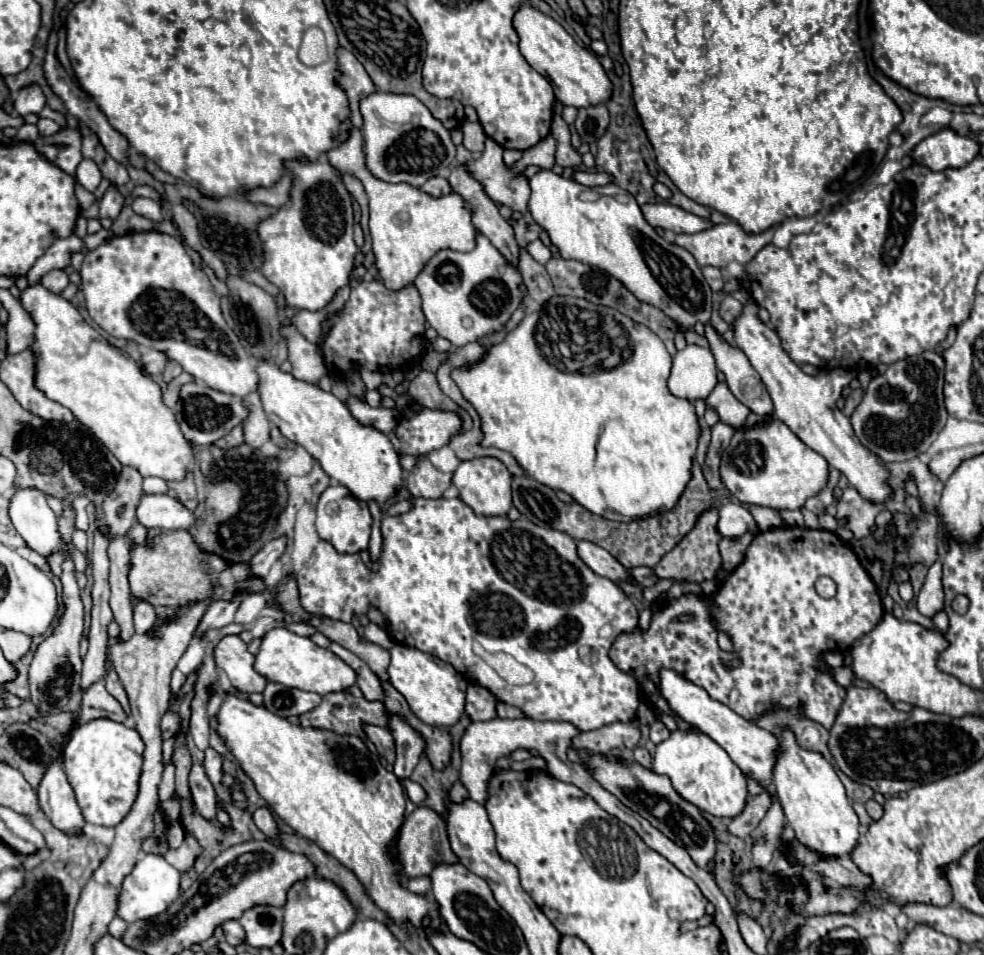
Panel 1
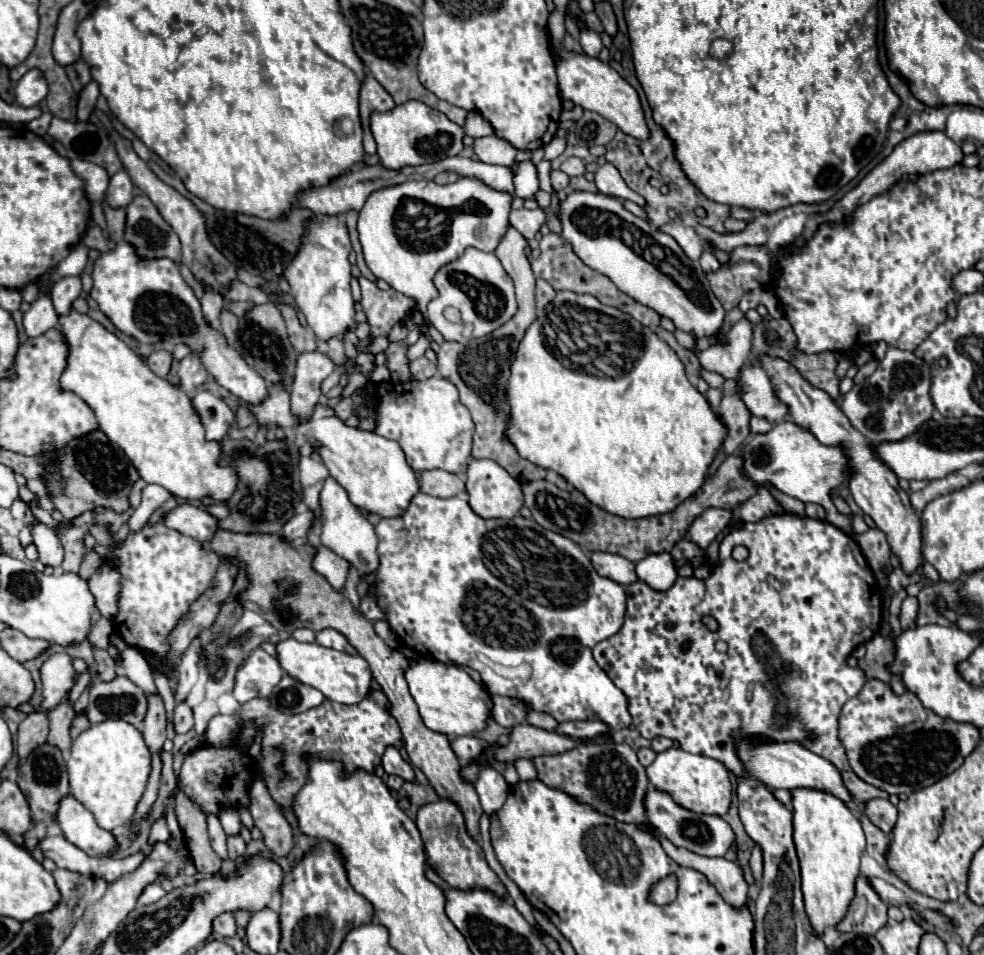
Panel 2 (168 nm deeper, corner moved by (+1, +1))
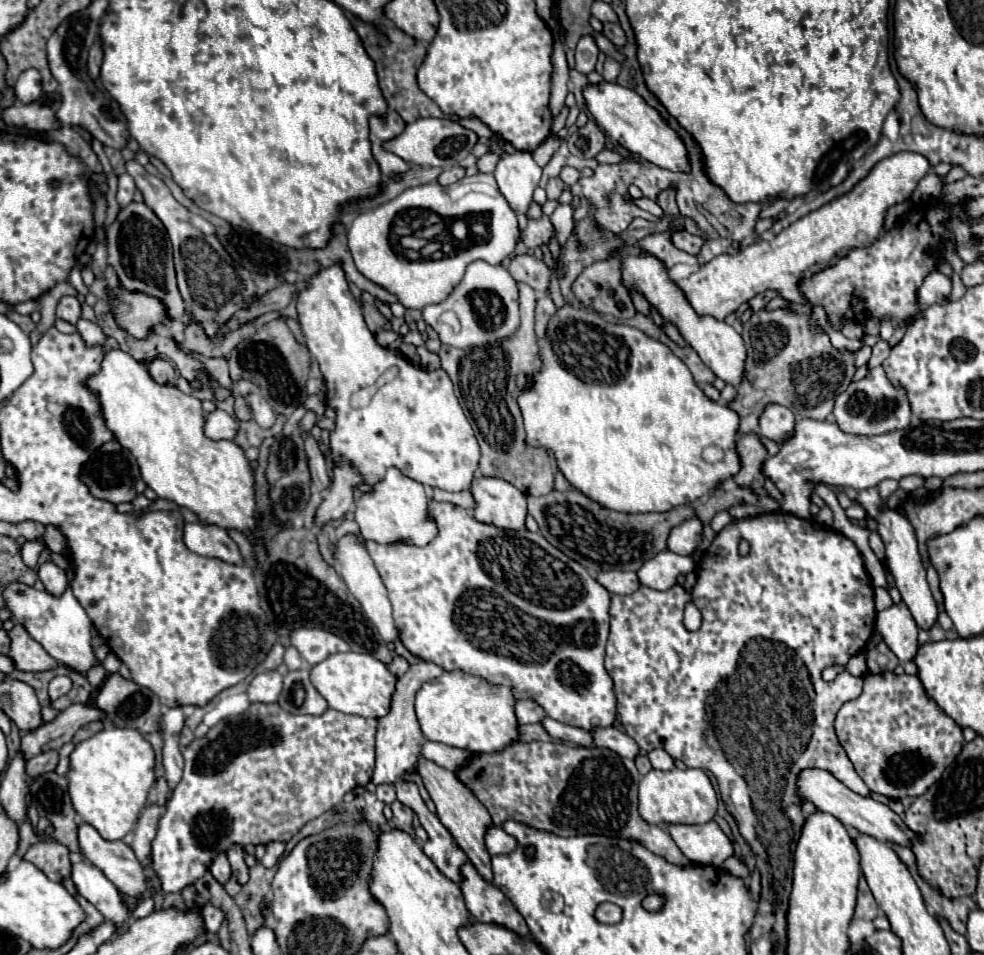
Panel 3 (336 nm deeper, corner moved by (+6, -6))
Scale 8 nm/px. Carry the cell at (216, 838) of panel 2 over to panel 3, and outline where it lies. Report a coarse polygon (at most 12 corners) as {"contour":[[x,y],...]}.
{"contour":[[226,853],[216,855],[210,863],[210,873],[226,883],[230,877],[230,863]]}

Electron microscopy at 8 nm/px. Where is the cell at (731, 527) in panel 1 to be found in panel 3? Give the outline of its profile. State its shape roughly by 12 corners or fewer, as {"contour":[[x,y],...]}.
{"contour":[[698,517],[672,529],[668,549],[692,555],[702,541]]}

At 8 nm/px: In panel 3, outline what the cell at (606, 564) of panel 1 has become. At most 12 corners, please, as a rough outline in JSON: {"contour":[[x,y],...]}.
{"contour":[[600,571],[596,581],[614,595],[640,587],[634,571]]}

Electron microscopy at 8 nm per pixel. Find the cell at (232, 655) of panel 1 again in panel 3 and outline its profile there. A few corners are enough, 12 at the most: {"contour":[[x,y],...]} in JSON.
{"contour":[[278,671],[258,673],[246,695],[248,701],[276,703],[282,691]]}

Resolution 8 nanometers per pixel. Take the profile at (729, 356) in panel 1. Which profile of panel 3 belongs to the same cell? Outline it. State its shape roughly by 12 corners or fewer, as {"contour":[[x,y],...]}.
{"contour":[[768,403],[760,415],[760,435],[782,443],[792,435],[788,407]]}

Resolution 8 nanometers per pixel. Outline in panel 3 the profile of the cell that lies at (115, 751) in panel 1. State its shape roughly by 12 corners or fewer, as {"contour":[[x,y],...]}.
{"contour":[[108,727],[70,753],[70,799],[116,841],[156,781],[154,751]]}

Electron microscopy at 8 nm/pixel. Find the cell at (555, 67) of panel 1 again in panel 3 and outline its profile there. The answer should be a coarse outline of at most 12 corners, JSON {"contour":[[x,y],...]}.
{"contour":[[588,83],[586,107],[642,159],[688,171],[684,143],[618,83]]}

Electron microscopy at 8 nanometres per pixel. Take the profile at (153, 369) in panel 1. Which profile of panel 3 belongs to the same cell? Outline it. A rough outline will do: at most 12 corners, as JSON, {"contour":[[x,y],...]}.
{"contour":[[164,359],[148,363],[148,373],[156,383],[170,383],[174,369]]}

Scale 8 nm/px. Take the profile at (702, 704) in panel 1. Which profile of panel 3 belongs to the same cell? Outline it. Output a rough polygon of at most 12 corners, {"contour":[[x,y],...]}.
{"contour":[[804,769],[804,801],[878,841],[910,847],[914,833],[884,803],[824,769]]}

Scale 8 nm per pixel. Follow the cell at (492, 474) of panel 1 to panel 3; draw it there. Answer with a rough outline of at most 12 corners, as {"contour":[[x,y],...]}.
{"contour":[[476,475],[474,519],[524,529],[526,495],[504,479]]}

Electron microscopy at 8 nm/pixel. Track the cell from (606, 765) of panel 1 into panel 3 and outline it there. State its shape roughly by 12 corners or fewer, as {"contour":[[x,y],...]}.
{"contour":[[716,821],[668,825],[694,863],[720,867],[734,849]]}

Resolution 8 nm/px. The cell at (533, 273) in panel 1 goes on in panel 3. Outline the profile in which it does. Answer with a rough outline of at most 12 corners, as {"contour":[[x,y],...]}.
{"contour":[[550,295],[536,301],[536,335],[544,337],[546,323],[556,305]]}

